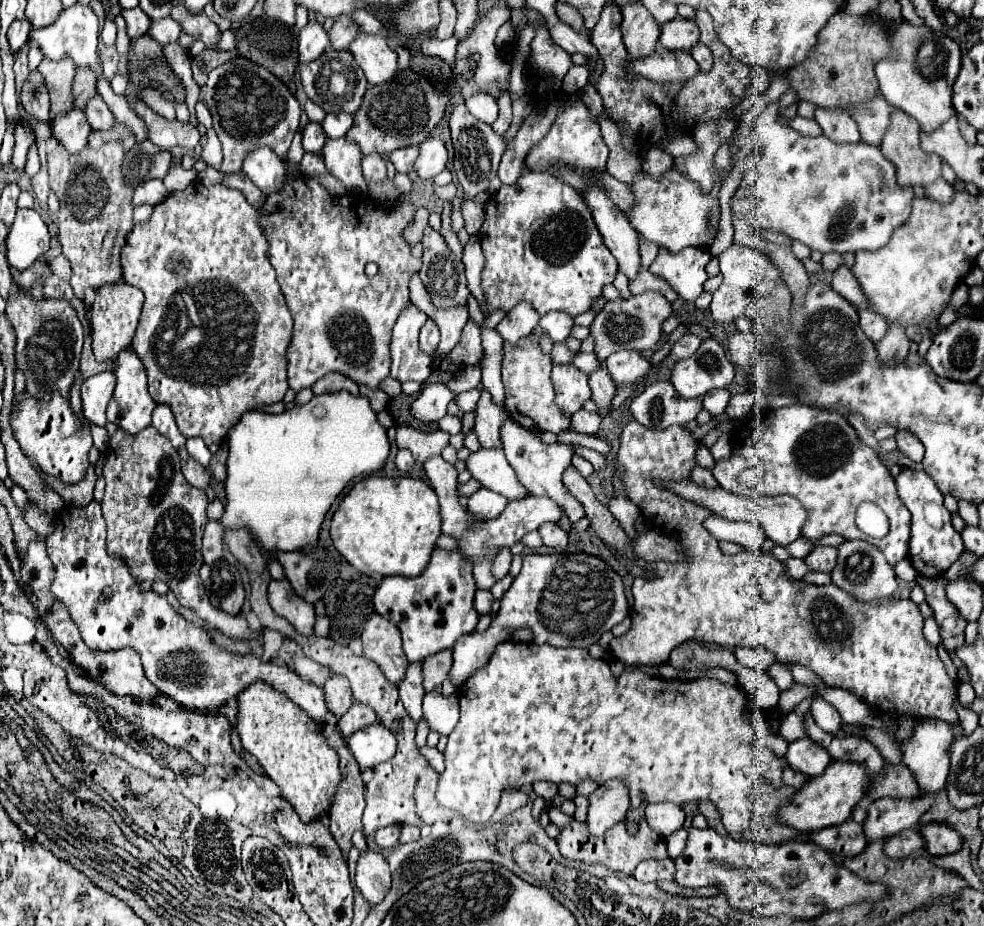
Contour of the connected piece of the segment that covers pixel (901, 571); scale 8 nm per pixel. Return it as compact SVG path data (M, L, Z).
M902 560L896 564L896 574L900 580L906 580L906 582L914 582L914 578L918 576L918 572L914 570L914 566L910 564L910 560Z

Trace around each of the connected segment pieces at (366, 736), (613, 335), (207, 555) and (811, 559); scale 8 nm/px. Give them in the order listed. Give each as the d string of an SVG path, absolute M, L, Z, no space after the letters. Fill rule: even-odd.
M380 722L366 726L366 730L354 732L348 738L348 746L360 768L374 768L376 764L386 762L396 754L396 738Z
M644 292L630 296L626 300L610 300L604 304L600 314L590 326L590 332L596 338L594 354L598 360L606 360L618 350L652 350L662 334L662 322L672 314L672 304L660 292Z
M210 520L204 530L204 540L202 540L202 556L206 564L214 564L216 560L222 558L224 552L224 532L222 524L218 520Z
M816 546L814 552L810 552L804 562L810 570L820 570L820 572L832 572L836 566L836 554L838 550L832 546Z

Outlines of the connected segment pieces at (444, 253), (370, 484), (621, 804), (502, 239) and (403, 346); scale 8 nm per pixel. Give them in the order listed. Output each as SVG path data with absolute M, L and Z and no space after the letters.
M424 230L424 258L422 258L422 282L432 292L432 302L440 308L464 304L470 296L466 288L464 264L444 242L444 236L434 230Z
M366 474L354 482L338 504L330 538L344 560L362 574L418 576L430 562L440 536L440 522L438 496L422 478Z
M604 782L602 786L598 786L598 790L590 796L590 808L586 818L590 834L604 834L612 824L626 818L628 808L630 798L622 782Z
M522 172L516 184L504 184L488 200L486 218L478 238L486 258L482 272L482 290L486 294L490 312L496 308L510 312L518 302L530 302L542 316L552 310L578 316L602 296L602 288L606 284L612 284L618 272L616 258L604 246L602 236L580 192L574 190L568 182L562 182L546 172Z
M414 304L406 306L402 314L398 316L394 330L392 330L392 342L390 342L390 376L398 382L424 382L430 376L432 370L432 358L422 354L418 346L418 332L422 324L426 322L426 314L422 314Z

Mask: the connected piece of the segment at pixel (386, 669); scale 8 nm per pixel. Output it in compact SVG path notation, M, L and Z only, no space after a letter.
M372 614L364 626L362 644L364 656L374 660L392 684L398 684L404 678L408 660L394 622L382 618L380 614Z

